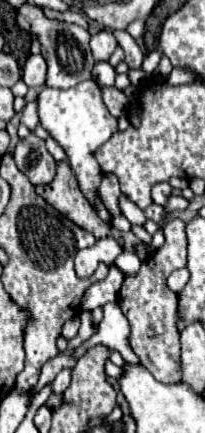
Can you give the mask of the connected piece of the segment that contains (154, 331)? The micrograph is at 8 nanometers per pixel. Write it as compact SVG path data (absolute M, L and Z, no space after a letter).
M179 218L165 224L165 244L151 254L141 264L141 270L135 278L125 278L119 290L119 306L129 320L131 334L129 344L139 356L141 364L153 377L163 384L175 384L181 380L181 346L177 330L177 294L167 288L167 276L187 266L186 224Z

